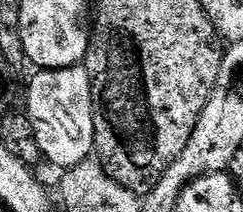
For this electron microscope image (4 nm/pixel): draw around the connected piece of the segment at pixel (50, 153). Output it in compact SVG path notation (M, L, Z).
M85 66L56 69L58 75L46 75L43 70L34 73L30 84L25 84L24 113L30 119L32 133L43 160L57 169L75 167L95 154L94 102L92 85Z

